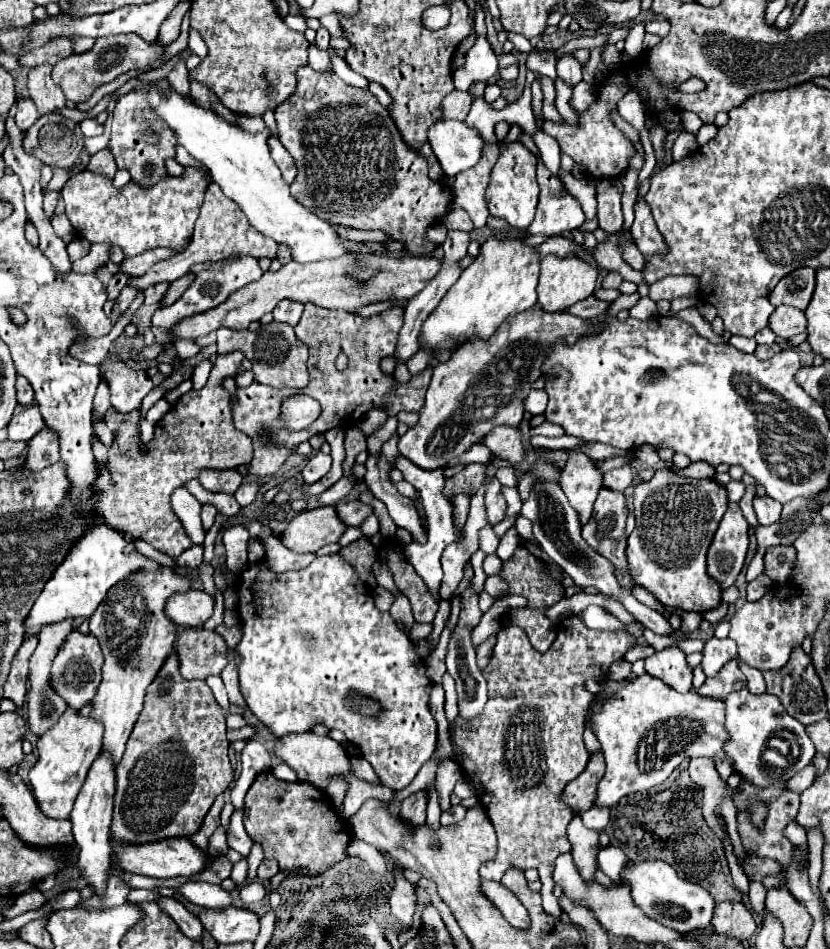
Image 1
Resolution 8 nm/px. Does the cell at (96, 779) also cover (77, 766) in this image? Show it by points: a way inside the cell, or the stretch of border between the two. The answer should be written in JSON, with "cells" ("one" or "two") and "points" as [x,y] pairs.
{"cells":"two","points":[[69,820],[76,797],[86,780],[86,775],[103,749]]}

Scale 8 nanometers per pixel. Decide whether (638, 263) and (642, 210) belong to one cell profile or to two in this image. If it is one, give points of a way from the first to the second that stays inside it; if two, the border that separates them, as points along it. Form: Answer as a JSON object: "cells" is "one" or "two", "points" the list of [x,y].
{"cells":"two","points":[[632,243],[638,246],[640,253],[642,253],[642,255],[644,255],[645,258]]}

